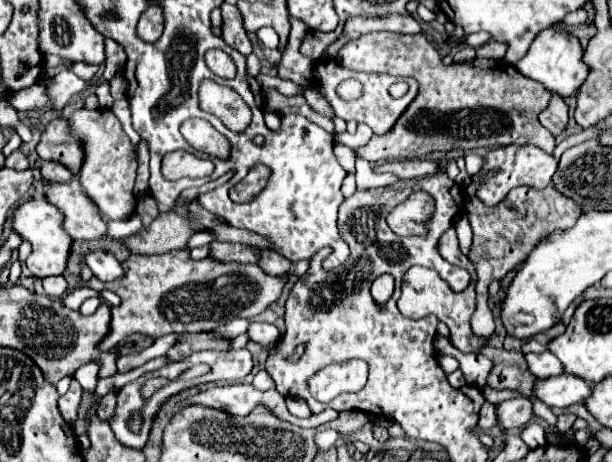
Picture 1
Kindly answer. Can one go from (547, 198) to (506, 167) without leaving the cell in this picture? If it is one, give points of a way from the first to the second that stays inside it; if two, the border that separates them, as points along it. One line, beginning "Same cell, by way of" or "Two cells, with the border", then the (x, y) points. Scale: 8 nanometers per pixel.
Two cells, with the border (476, 196), (484, 205), (494, 207), (494, 205), (499, 205), (508, 196), (508, 193), (515, 188), (525, 187), (542, 190), (551, 184)

